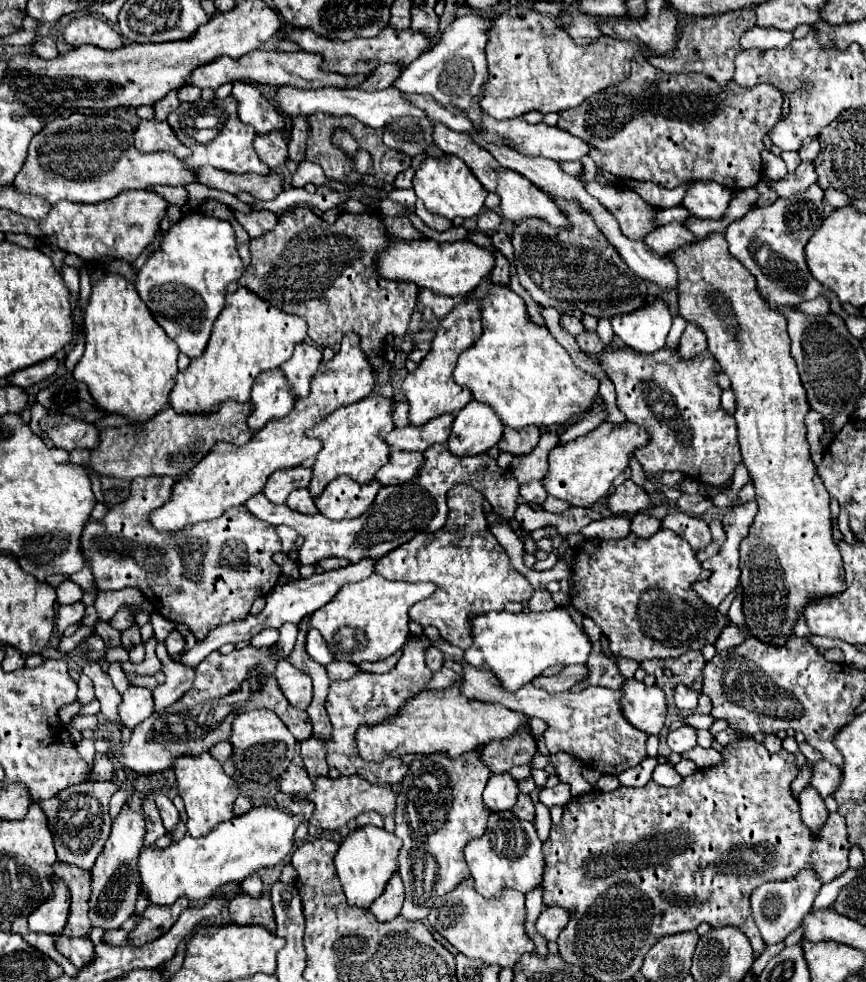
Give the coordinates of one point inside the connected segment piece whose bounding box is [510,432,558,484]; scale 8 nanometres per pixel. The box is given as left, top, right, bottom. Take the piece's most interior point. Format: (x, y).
(533, 466)

